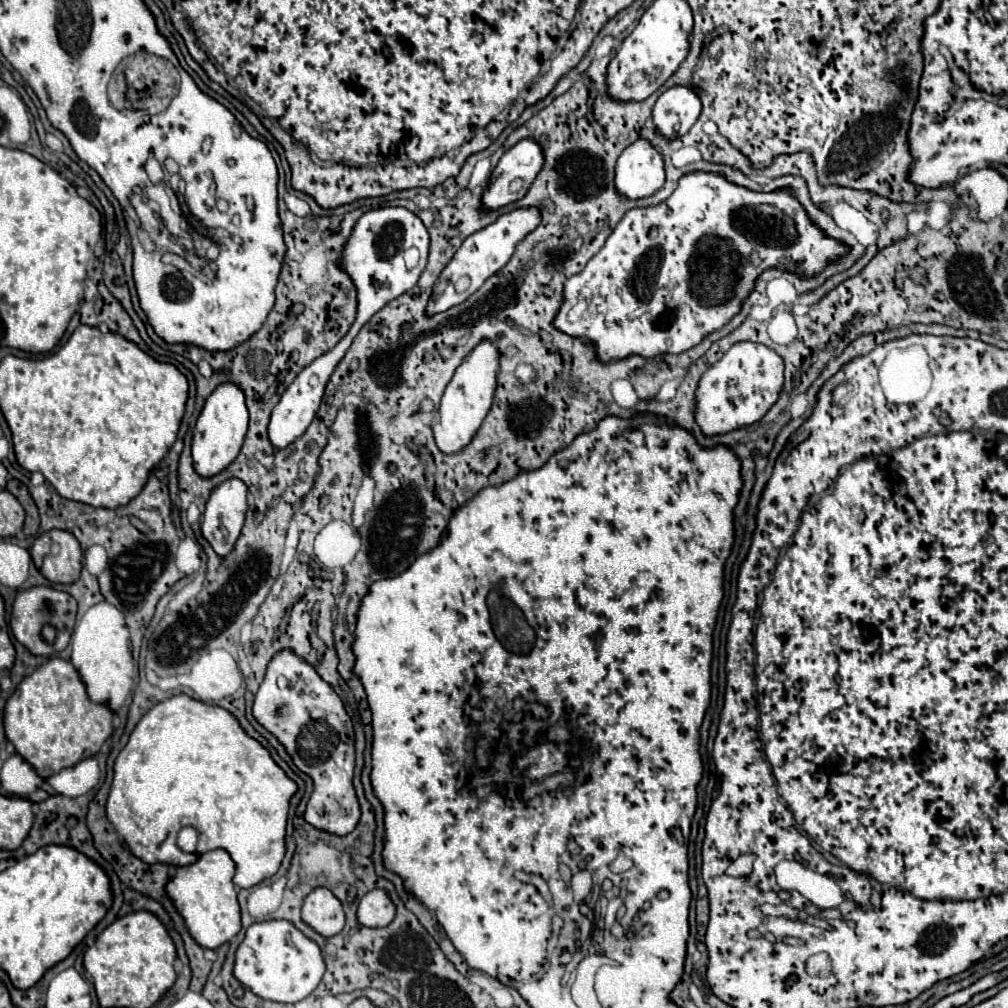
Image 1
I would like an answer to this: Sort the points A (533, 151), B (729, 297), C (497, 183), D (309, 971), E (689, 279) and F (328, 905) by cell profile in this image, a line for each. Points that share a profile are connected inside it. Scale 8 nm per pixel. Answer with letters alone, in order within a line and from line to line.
A C
B E
D
F

